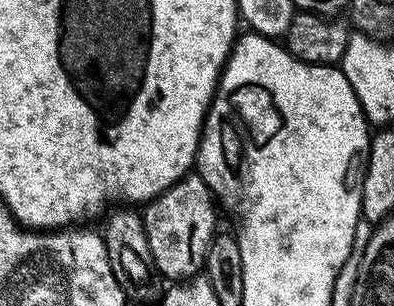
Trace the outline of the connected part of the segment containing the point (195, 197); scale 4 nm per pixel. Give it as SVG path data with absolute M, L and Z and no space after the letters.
M188 173L142 208L145 237L149 237L149 253L153 253L155 267L164 280L188 280L204 270L207 250L211 239L217 234L215 207L217 200L209 185L205 185L198 173Z

